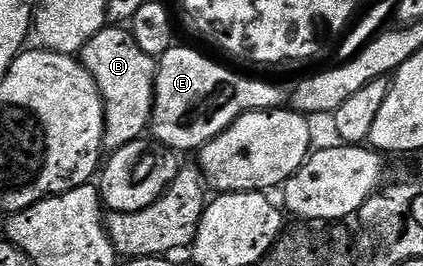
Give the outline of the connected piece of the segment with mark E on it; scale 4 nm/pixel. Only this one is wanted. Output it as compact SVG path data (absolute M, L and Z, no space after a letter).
M176 45L158 56L155 68L155 108L151 114L150 134L156 143L176 153L198 152L213 137L225 133L237 117L250 111L274 111L285 103L285 91L275 83L262 83L238 75L191 47Z

